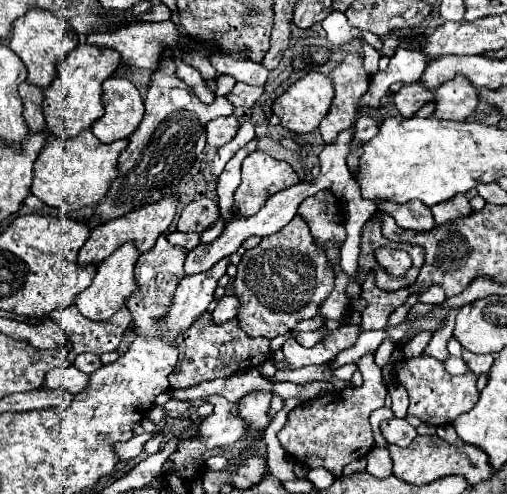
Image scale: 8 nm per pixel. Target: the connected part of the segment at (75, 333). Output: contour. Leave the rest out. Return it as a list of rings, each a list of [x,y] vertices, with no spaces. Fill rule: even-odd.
[[[65,306],[53,312],[55,322],[65,330],[69,336],[69,342],[75,348],[75,354],[81,352],[93,352],[93,354],[103,354],[103,352],[113,352],[117,350],[123,332],[131,324],[131,312],[123,306],[117,310],[107,322],[93,322],[85,318],[77,306]]]

